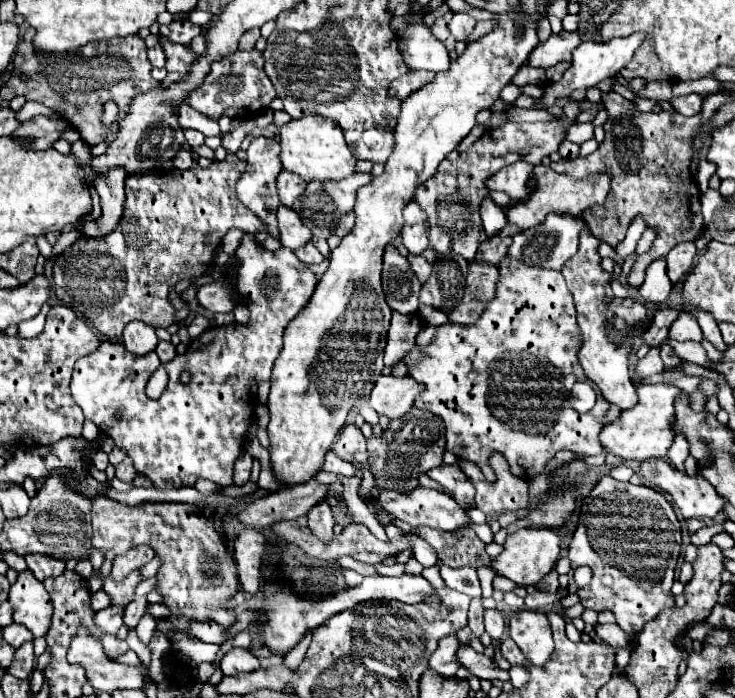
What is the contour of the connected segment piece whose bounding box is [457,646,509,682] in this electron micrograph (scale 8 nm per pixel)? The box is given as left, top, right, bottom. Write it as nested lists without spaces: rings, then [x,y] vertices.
[[[465,646],[465,648],[459,648],[457,652],[457,658],[463,666],[467,666],[477,678],[485,678],[485,680],[501,680],[501,682],[507,682],[509,680],[509,672],[499,668],[497,662],[481,652],[475,652],[471,646]]]

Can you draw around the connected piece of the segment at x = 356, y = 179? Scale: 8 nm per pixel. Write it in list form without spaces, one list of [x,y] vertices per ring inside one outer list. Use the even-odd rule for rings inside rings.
[[[355,172],[353,176],[345,178],[345,180],[329,180],[329,184],[321,184],[321,182],[309,182],[307,190],[303,196],[299,196],[293,202],[293,210],[299,212],[301,220],[311,228],[313,236],[325,238],[327,234],[335,232],[339,220],[343,214],[351,212],[355,206],[355,192],[359,186],[369,184],[373,180],[373,174],[363,174],[363,172]]]

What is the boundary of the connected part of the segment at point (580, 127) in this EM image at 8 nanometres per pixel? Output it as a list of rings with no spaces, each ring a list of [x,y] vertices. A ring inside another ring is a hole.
[[[571,124],[569,132],[565,134],[565,140],[575,142],[575,144],[583,144],[591,138],[593,138],[593,126],[591,124]]]

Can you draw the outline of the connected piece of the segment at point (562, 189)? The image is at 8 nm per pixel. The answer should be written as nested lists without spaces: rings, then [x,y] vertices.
[[[535,166],[535,188],[529,192],[525,202],[517,202],[507,208],[507,222],[521,226],[521,228],[533,228],[539,226],[549,212],[557,214],[569,214],[569,216],[581,216],[583,210],[603,204],[605,196],[609,192],[609,178],[607,176],[593,176],[587,180],[575,180],[567,174],[557,174],[545,166]]]

